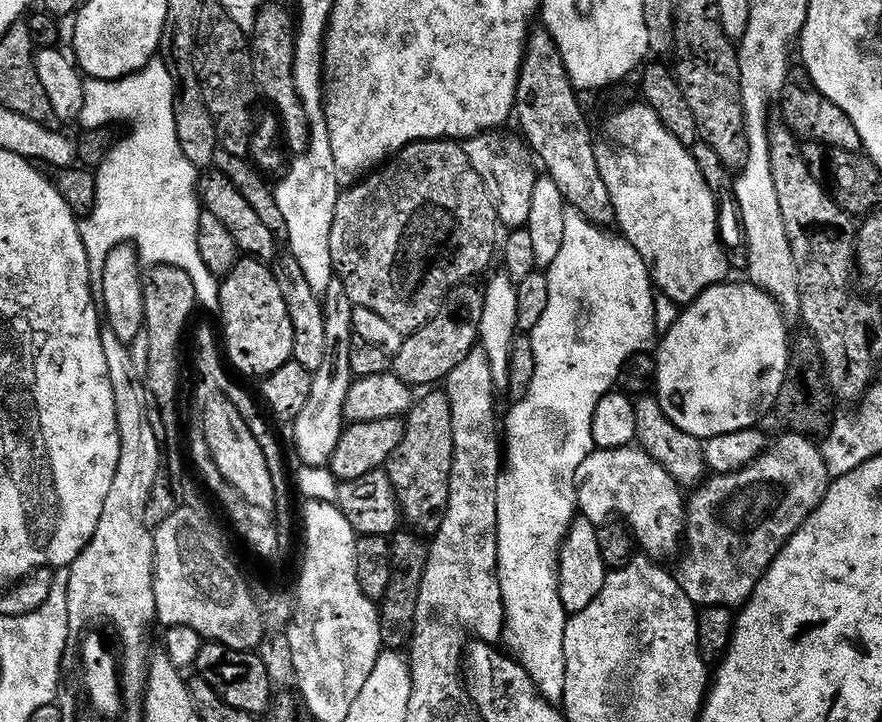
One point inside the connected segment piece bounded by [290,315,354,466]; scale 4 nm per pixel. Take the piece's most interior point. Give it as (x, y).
(317, 428)

